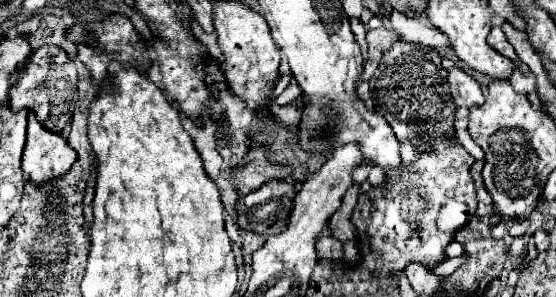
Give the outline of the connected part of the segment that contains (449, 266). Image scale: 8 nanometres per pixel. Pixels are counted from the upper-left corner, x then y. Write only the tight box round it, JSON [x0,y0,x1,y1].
[434,256,468,276]

